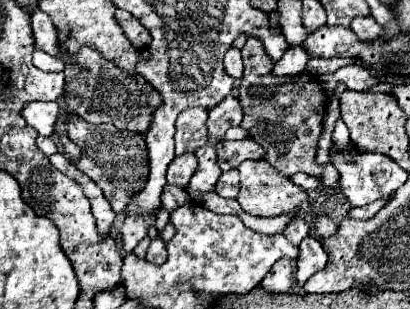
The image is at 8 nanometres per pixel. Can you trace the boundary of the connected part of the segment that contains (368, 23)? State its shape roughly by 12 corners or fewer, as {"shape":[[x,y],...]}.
{"shape":[[355,17],[351,29],[363,41],[381,37],[383,27],[373,17]]}

